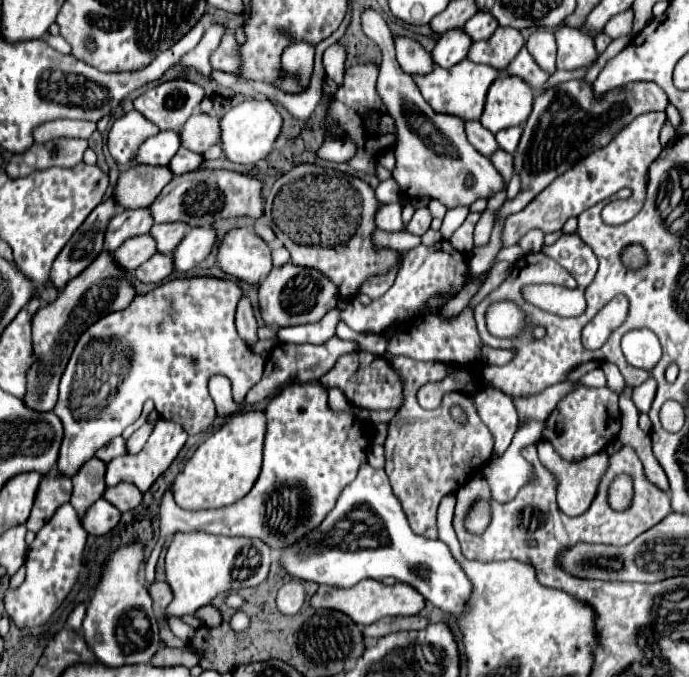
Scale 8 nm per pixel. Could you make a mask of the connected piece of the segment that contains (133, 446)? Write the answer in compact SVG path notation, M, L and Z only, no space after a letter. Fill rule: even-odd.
M146 422L142 428L138 428L130 438L128 438L128 454L138 454L140 450L142 450L142 446L146 444L146 440L150 438L150 434L152 434L152 430L154 430L154 426L150 424L150 422Z

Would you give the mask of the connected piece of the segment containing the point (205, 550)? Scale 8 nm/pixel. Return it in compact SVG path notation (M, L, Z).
M206 532L176 534L166 552L166 582L172 588L174 600L164 610L164 620L194 614L198 608L230 590L252 588L266 580L270 570L270 550L256 538L230 538Z

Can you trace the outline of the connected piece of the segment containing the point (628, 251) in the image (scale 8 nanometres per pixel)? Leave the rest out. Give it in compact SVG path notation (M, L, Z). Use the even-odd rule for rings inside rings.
M628 244L622 250L622 262L628 270L642 270L648 264L648 254L642 244Z

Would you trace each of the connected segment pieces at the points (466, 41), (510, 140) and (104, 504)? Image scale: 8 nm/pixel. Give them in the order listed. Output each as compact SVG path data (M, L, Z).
M462 28L448 30L436 42L432 50L432 60L442 68L450 68L468 56L470 46L472 46L472 38Z
M516 126L516 128L508 128L508 130L500 130L496 134L496 142L502 150L506 150L508 154L514 154L516 146L518 146L518 140L520 140L520 134L522 134L522 126Z
M100 498L92 504L88 514L84 514L82 526L92 536L104 536L120 522L120 516L122 514L116 510L116 506L112 506L106 498Z

